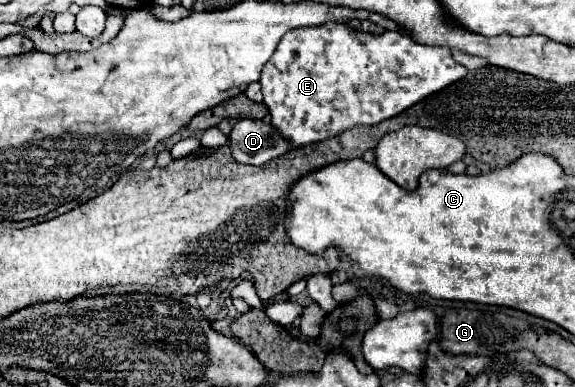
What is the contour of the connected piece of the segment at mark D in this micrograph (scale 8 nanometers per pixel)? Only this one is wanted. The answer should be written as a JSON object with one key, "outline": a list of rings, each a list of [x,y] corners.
{"outline":[[[241,119],[231,129],[229,145],[237,163],[263,165],[291,149],[289,143],[279,137],[281,135],[277,135],[277,131],[265,121]]]}

